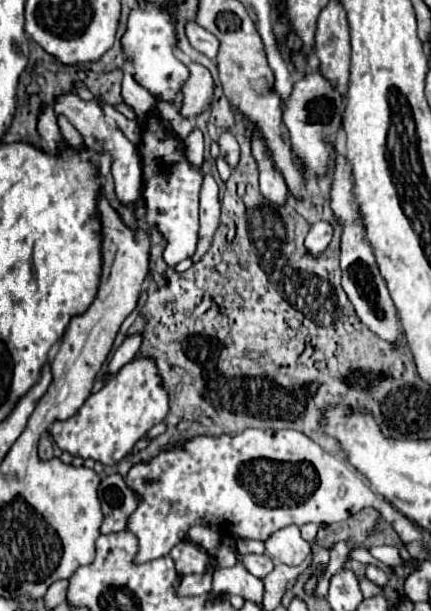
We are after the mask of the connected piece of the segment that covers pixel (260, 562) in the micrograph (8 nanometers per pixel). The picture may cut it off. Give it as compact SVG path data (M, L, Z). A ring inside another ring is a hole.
M244 554L242 558L248 572L252 572L258 578L264 578L274 570L274 560L268 554Z

